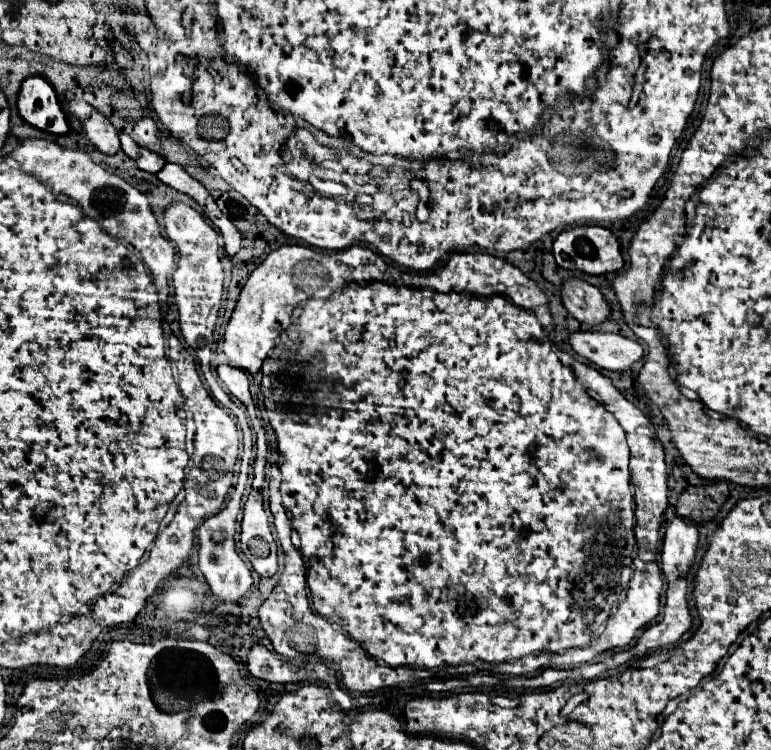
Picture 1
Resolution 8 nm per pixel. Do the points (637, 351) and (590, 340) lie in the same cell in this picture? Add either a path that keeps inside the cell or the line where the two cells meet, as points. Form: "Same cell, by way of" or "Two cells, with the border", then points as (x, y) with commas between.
Same cell, by way of (613, 346)

